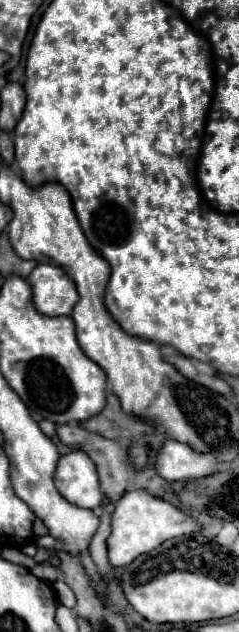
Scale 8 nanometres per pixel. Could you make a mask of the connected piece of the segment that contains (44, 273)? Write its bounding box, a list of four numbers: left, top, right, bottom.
[29,264,79,316]

